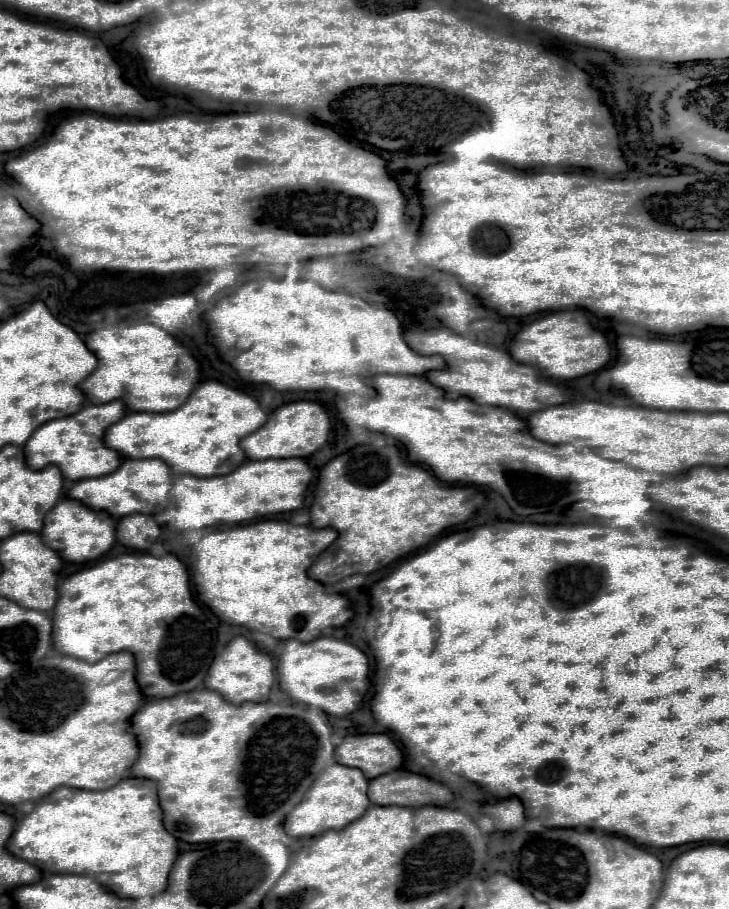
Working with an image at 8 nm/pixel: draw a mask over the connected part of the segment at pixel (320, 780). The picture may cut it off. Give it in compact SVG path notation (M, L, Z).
M332 763L316 777L312 787L306 791L304 799L286 815L284 831L290 837L316 837L330 829L344 829L348 823L364 815L370 801L366 795L368 779L360 769L348 769L340 763Z

